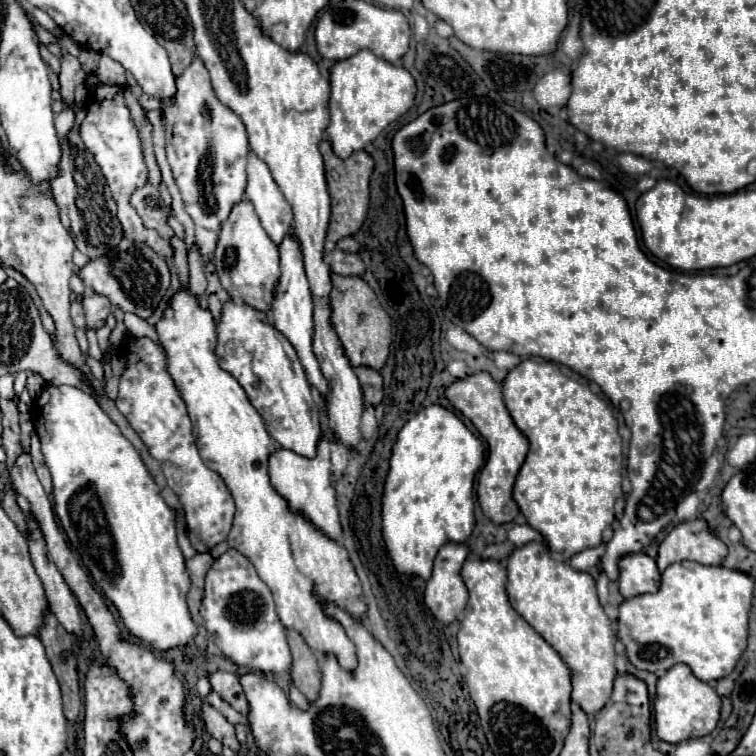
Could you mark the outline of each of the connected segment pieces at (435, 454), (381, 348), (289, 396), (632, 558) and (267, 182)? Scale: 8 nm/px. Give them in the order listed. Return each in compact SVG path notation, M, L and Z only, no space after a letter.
M427 406L417 412L397 436L393 444L389 472L385 480L385 490L381 496L381 516L383 516L383 540L389 552L389 558L399 574L419 576L429 580L431 566L437 556L437 550L447 544L465 542L475 526L473 516L473 482L475 474L483 466L483 444L481 440L467 430L467 426L447 408Z
M331 274L331 292L329 292L329 306L331 306L331 326L335 328L345 356L349 362L355 364L367 364L369 368L383 368L383 360L387 360L389 344L391 344L391 318L377 302L375 292L369 288L369 284L359 276L341 276Z
M227 302L217 324L217 356L221 368L229 372L245 390L249 402L263 418L269 436L279 446L301 456L315 456L317 440L323 434L319 402L307 384L305 372L289 340L269 322L259 320L251 306Z
M643 552L621 556L619 560L619 592L623 598L655 592L659 588L661 572L653 558Z
M249 150L247 160L247 190L245 198L253 202L257 216L261 218L261 226L271 236L275 244L283 240L293 224L293 212L275 184L267 164L259 160L255 152Z

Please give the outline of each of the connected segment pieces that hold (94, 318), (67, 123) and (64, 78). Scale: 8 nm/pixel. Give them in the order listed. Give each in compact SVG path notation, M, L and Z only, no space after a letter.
M95 290L83 294L83 308L85 308L85 316L87 316L87 326L89 328L101 326L105 316L111 314L111 302L105 296L97 294Z
M65 108L61 114L55 116L55 130L57 130L59 136L65 136L65 134L71 130L73 118L75 118L75 116L73 116L73 110L71 110L71 108Z
M63 54L61 58L61 72L59 72L59 82L61 82L61 96L63 100L73 102L73 92L77 84L83 84L85 80L85 70L81 66L81 62L71 56L71 54Z

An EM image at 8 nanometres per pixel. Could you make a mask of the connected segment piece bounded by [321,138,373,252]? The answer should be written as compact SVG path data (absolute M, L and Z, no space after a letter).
M327 138L321 140L321 154L327 164L327 186L331 194L331 220L325 236L325 252L331 252L337 240L355 234L367 216L367 184L369 174L373 172L373 158L365 150L359 150L347 160L341 160L331 152L331 144Z

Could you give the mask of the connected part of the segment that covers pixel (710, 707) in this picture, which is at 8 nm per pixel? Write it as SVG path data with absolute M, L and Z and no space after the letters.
M675 664L665 672L665 676L657 680L653 714L655 714L655 732L663 742L677 744L689 738L707 736L719 722L719 710L721 700L715 694L715 690L709 684L697 680L693 672L687 668L687 664Z

